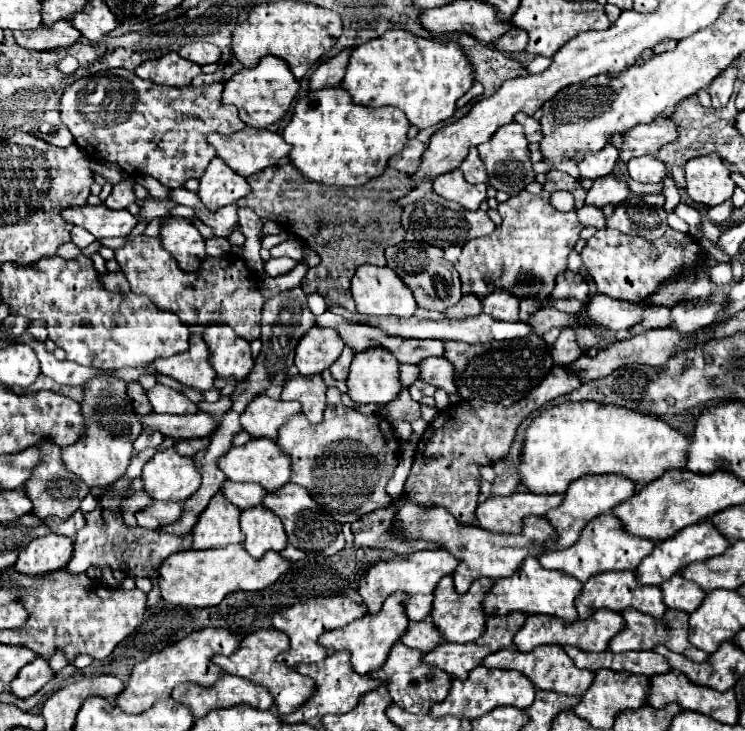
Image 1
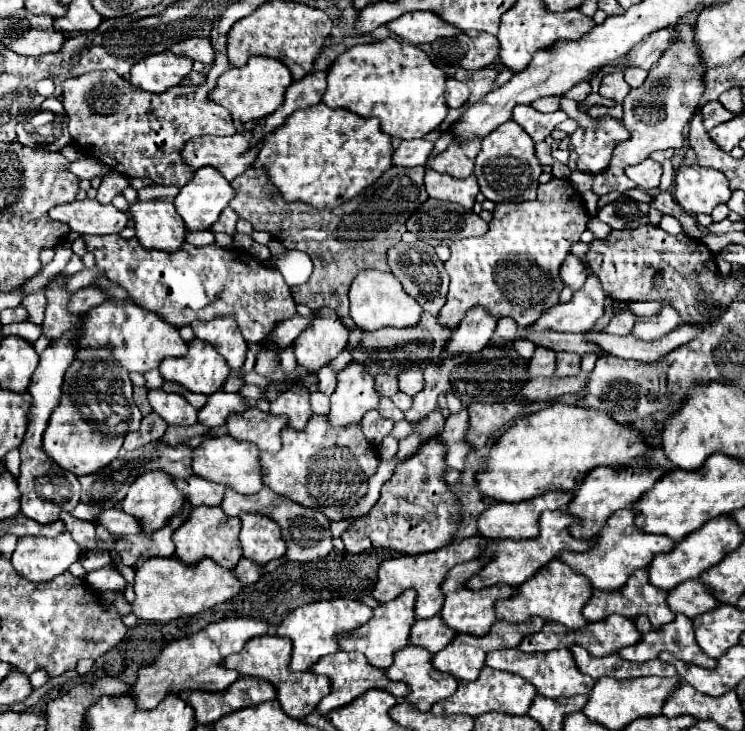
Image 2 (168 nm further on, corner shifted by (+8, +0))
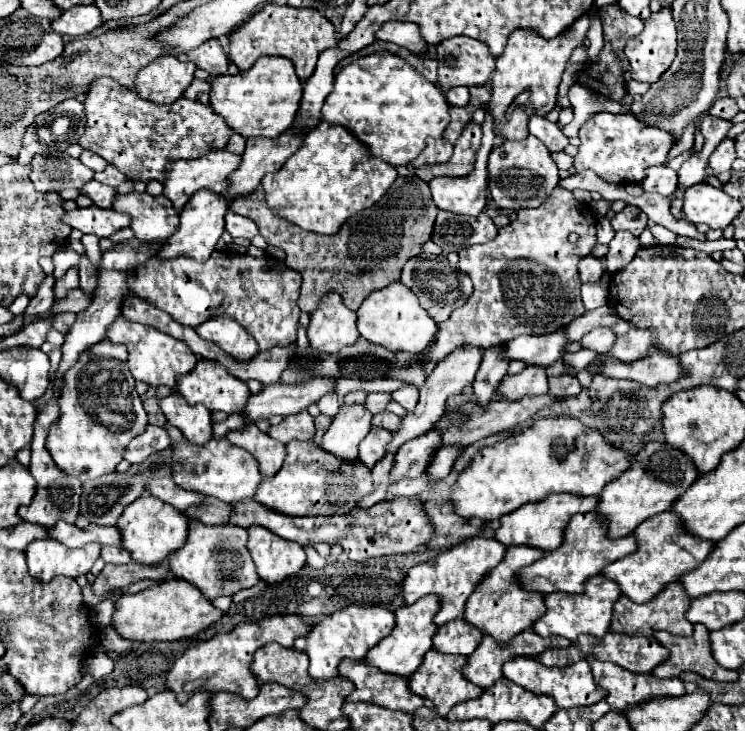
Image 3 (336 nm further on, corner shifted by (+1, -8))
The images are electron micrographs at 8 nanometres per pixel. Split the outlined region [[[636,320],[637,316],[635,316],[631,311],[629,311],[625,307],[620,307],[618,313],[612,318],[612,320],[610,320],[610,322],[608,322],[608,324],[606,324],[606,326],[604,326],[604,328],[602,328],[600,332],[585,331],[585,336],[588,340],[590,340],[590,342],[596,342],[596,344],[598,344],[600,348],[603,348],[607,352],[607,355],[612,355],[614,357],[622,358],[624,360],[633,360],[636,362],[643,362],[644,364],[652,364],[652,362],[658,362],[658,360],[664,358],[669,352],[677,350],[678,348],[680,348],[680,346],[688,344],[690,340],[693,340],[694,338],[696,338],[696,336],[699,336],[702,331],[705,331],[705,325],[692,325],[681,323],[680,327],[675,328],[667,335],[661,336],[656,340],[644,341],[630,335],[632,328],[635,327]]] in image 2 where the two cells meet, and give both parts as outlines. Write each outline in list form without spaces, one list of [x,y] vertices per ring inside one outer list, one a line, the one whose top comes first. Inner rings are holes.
[[[620,307],[618,313],[602,328],[605,334],[616,336],[630,335],[632,328],[635,327],[637,316],[625,307]]]
[[[681,323],[680,327],[669,334],[652,341],[640,340],[632,335],[610,335],[602,331],[585,331],[585,336],[590,342],[596,342],[600,348],[603,348],[607,355],[652,364],[664,358],[669,352],[688,344],[702,331],[705,331],[705,325]]]

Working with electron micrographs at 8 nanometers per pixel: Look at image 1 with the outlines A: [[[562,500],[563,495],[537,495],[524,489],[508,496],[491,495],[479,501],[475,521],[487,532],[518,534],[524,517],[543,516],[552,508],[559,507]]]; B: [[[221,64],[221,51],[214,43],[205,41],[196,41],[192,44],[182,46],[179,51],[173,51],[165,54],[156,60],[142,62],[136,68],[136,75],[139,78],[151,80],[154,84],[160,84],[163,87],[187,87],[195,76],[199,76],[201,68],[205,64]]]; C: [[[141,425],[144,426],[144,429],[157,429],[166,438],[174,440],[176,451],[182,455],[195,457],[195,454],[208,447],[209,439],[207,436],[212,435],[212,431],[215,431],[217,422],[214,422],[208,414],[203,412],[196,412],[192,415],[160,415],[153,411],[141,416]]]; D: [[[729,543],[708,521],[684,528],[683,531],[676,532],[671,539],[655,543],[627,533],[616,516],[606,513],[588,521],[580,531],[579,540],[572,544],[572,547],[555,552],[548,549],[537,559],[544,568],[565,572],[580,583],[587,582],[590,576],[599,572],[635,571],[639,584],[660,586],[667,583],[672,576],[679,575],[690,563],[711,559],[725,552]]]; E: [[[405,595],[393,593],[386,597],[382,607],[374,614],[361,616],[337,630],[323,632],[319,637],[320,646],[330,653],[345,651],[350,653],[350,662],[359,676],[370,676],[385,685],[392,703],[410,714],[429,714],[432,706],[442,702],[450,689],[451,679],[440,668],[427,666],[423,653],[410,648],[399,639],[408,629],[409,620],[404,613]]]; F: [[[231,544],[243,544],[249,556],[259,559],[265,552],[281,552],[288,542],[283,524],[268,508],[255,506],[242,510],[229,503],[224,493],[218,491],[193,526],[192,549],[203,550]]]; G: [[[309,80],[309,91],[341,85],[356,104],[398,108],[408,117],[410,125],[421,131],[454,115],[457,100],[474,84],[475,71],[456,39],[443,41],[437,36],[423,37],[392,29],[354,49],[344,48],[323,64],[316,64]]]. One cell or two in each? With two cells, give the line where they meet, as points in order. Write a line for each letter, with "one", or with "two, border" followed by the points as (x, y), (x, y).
A: one
B: two, border (179, 51), (183, 57), (201, 66)
C: two, border (206, 437), (182, 439), (175, 443)
D: two, border (655, 543), (651, 552), (639, 562), (635, 570)
E: two, border (398, 641), (391, 646), (381, 666), (366, 674)
F: two, border (242, 510), (239, 515), (238, 524), (244, 537), (243, 543)
G: two, border (352, 49), (345, 73), (340, 82), (341, 84)

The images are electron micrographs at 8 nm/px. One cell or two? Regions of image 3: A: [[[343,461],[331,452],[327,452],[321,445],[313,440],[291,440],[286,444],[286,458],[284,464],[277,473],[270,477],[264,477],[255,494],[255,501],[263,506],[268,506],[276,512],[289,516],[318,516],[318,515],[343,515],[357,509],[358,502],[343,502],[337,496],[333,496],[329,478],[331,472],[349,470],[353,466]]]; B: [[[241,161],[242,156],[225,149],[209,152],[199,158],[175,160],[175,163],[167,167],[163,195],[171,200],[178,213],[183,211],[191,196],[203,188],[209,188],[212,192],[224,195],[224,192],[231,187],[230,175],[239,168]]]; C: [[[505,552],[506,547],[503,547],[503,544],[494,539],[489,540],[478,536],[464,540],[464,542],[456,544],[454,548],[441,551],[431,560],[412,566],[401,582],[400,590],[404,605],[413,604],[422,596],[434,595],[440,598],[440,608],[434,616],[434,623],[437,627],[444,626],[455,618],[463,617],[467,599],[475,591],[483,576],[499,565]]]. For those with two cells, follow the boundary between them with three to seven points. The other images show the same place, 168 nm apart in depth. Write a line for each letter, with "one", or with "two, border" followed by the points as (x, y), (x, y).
A: one
B: one
C: one

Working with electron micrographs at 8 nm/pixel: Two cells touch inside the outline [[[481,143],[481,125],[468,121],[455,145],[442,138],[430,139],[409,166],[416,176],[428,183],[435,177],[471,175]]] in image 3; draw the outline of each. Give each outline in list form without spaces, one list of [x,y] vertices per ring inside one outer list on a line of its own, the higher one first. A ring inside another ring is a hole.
[[[468,121],[454,145],[454,152],[449,161],[416,168],[413,172],[428,183],[435,177],[460,178],[471,175],[481,143],[481,125]]]
[[[442,138],[430,139],[425,149],[412,160],[409,166],[414,170],[430,164],[445,163],[449,161],[453,152],[454,145],[450,142],[442,140]]]

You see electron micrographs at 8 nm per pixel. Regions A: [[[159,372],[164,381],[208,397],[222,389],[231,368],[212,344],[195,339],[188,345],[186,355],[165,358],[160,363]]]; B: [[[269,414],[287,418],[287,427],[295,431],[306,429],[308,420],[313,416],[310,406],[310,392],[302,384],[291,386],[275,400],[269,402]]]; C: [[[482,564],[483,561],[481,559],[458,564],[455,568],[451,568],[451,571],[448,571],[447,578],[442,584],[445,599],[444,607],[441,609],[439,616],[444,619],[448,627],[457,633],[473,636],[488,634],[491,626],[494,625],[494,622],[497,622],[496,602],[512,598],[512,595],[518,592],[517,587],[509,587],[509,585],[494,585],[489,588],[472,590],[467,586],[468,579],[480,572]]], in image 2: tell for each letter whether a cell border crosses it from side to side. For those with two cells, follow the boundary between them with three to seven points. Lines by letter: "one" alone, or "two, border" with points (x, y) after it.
A: one
B: one
C: one

